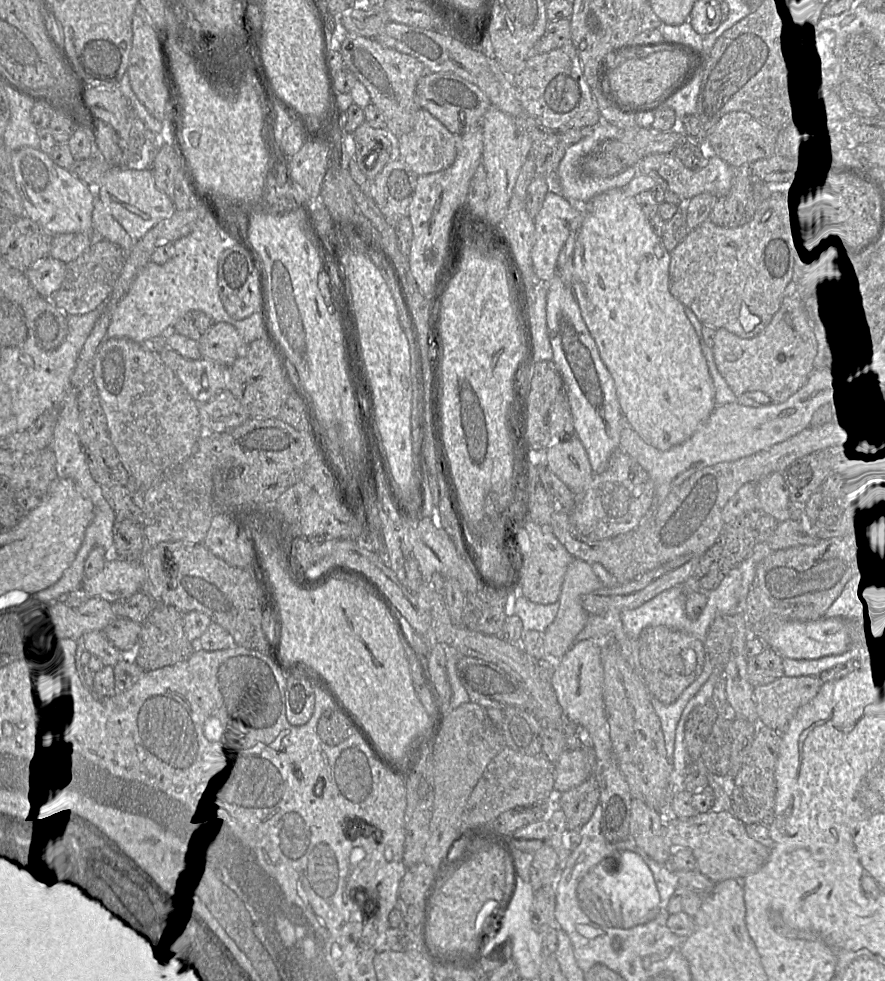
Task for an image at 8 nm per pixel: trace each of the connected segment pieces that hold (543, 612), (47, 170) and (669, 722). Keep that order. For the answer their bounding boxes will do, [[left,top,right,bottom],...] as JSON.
[[515,593,559,633],[11,147,95,235],[651,654,715,762]]

